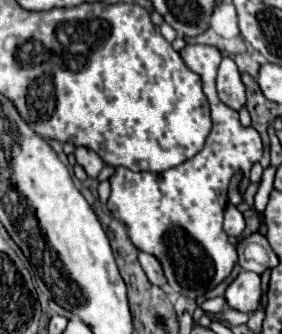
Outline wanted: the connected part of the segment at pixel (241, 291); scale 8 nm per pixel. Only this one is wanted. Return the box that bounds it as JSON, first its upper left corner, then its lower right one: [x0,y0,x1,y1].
[225,272,261,314]

